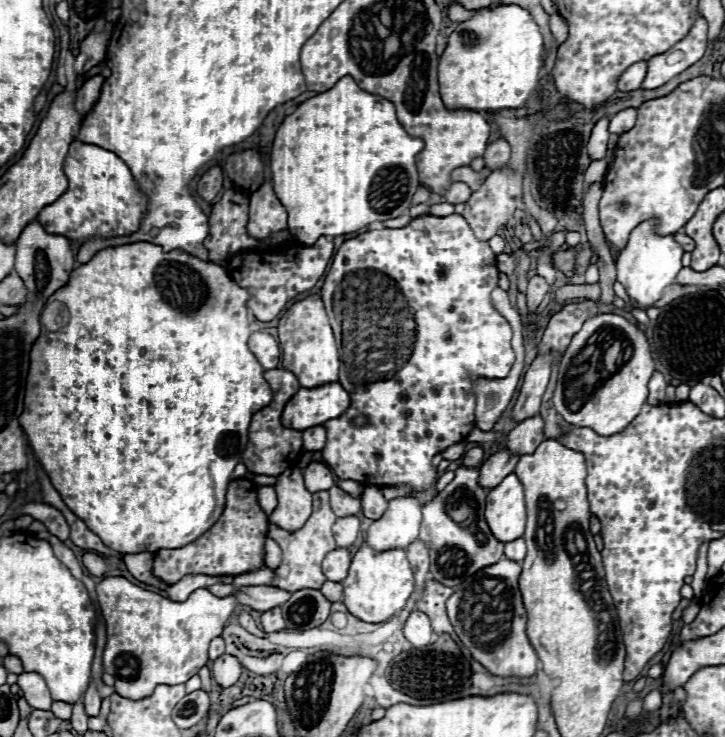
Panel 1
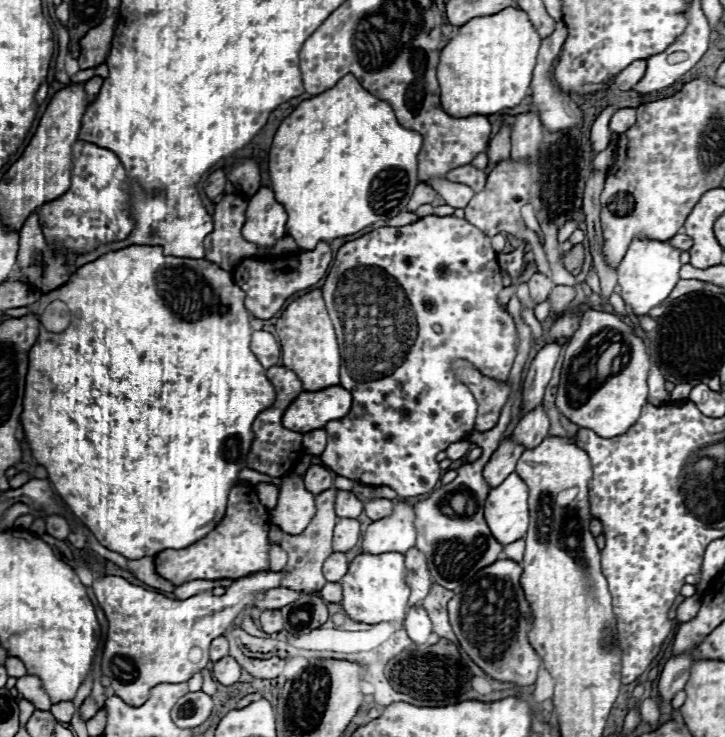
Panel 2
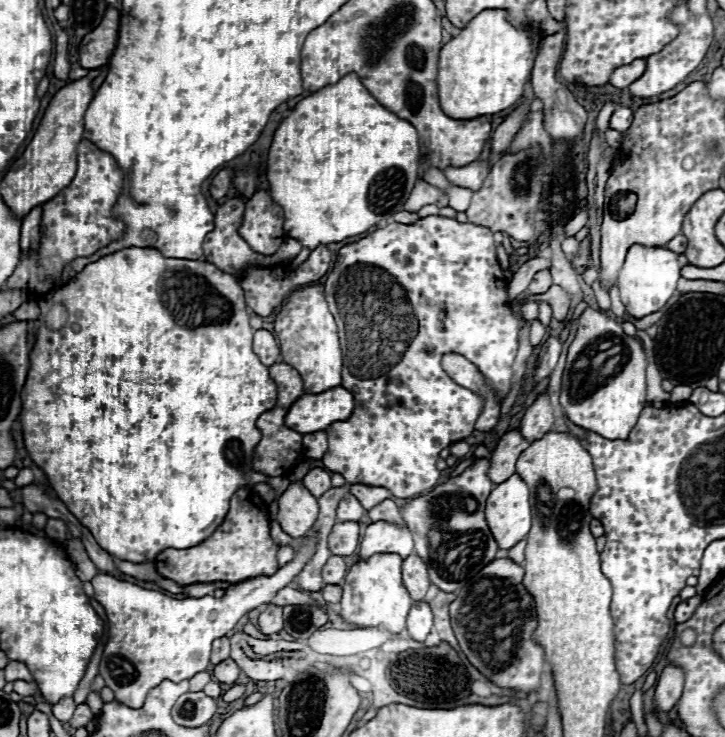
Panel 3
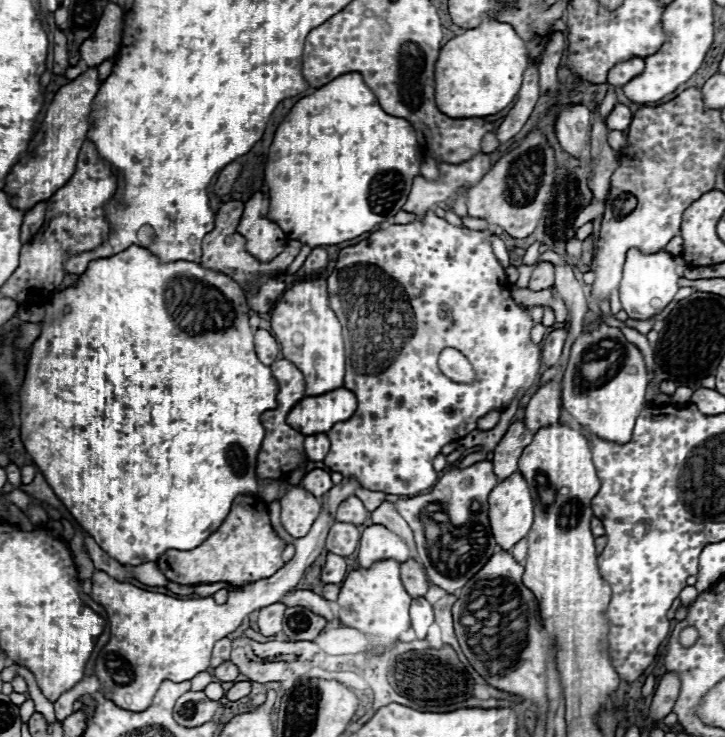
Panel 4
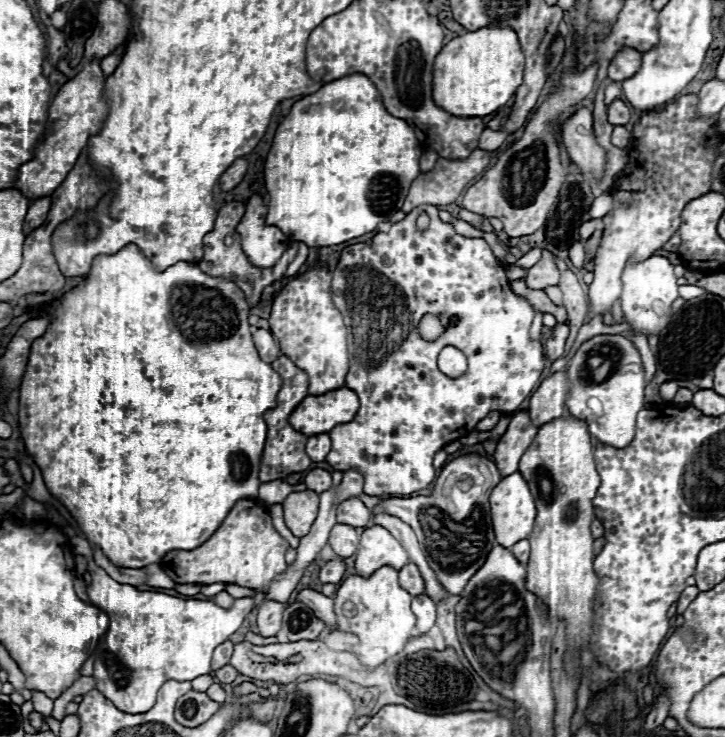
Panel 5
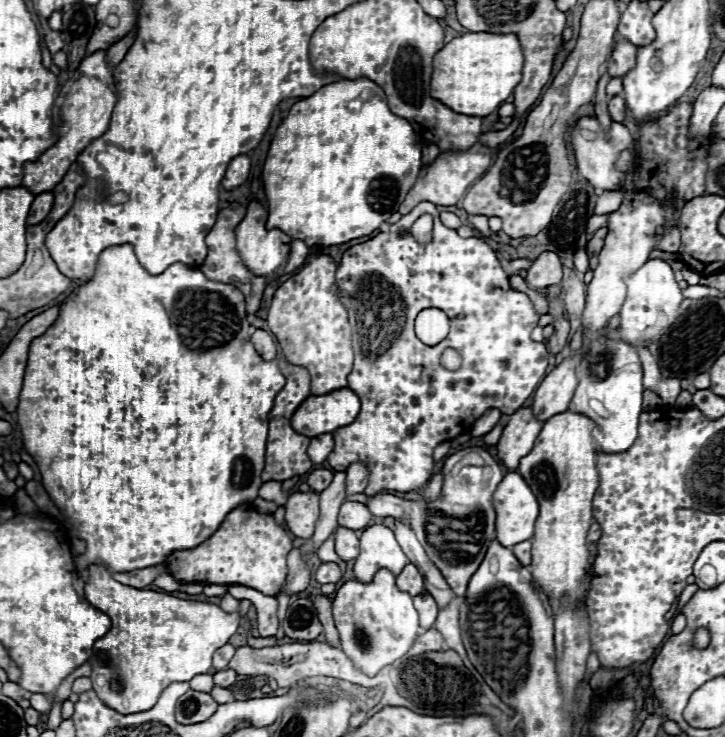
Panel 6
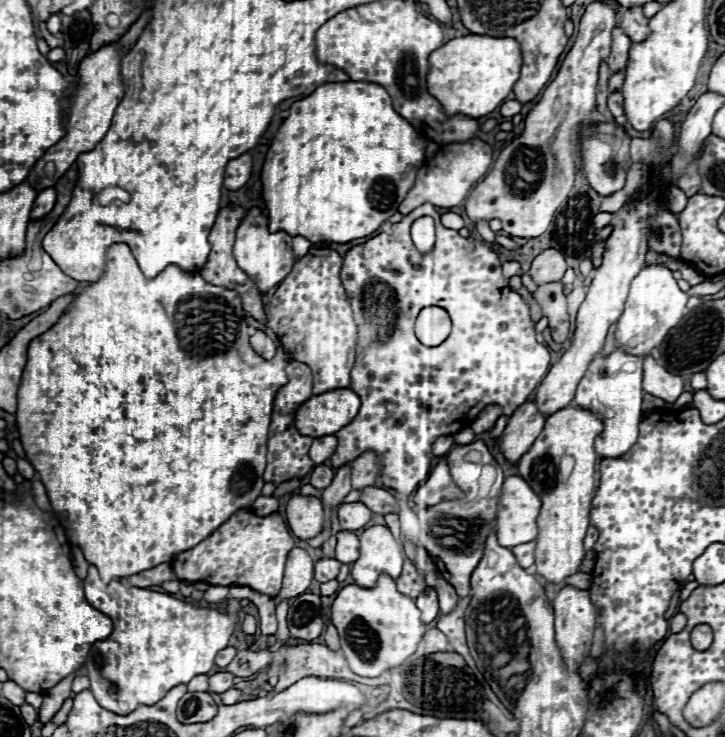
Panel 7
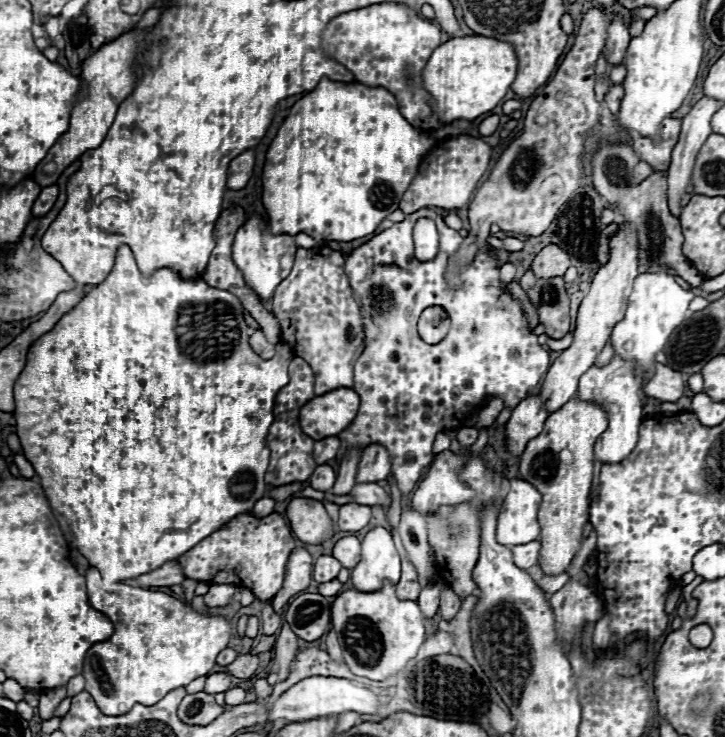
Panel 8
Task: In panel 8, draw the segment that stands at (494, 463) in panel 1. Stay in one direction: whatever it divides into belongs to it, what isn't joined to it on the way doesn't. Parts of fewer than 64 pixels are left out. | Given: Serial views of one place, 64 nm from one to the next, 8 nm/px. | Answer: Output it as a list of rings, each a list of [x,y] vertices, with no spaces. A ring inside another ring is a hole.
[[[538,396],[524,398],[514,410],[506,424],[506,450],[512,456],[520,456],[526,444],[542,432],[548,412],[542,408]]]

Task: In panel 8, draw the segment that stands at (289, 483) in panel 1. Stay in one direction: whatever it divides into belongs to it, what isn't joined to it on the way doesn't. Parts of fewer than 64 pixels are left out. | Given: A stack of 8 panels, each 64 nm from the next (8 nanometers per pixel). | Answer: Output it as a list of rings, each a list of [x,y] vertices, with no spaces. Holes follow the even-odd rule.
[[[292,498],[286,508],[286,516],[296,538],[306,544],[322,544],[326,540],[326,532],[332,528],[332,520],[322,502],[312,498]]]

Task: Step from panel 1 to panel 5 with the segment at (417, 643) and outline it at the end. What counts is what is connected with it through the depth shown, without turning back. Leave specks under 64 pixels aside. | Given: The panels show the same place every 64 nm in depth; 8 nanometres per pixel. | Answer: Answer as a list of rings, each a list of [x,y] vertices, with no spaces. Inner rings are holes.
[[[414,596],[412,600],[412,612],[416,616],[416,628],[420,634],[426,634],[436,620],[436,604],[426,596]]]

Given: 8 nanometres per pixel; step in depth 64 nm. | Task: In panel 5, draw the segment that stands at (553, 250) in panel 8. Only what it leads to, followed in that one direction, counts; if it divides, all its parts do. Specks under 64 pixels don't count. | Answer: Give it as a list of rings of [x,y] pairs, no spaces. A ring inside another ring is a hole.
[[[544,252],[544,256],[540,258],[540,262],[534,264],[528,270],[526,286],[532,288],[532,290],[544,290],[548,286],[556,286],[558,278],[560,278],[560,270],[556,268],[556,264],[552,260],[552,254]]]

